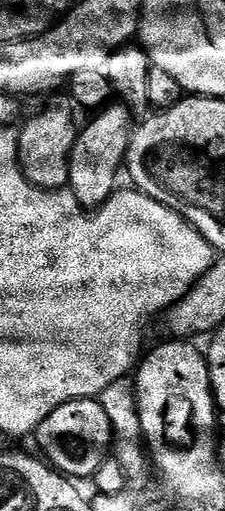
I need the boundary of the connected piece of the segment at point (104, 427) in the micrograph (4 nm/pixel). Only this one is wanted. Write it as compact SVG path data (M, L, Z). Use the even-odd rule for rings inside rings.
M96 398L71 400L58 406L58 410L50 413L36 427L34 439L40 443L39 451L47 457L57 472L62 472L77 481L84 480L87 476L88 479L95 477L97 470L109 460L110 453L113 451L110 417Z

